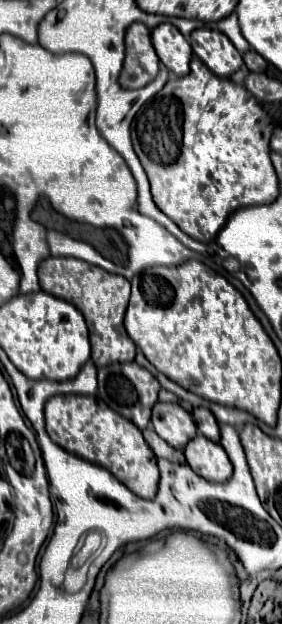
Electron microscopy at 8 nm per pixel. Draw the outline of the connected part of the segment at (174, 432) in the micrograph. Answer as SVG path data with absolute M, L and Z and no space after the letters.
M158 401L152 409L152 425L154 431L174 449L184 449L184 445L198 433L192 415L178 403Z

